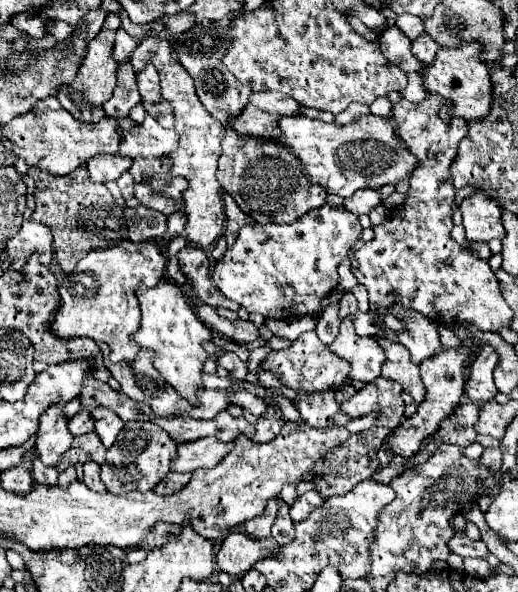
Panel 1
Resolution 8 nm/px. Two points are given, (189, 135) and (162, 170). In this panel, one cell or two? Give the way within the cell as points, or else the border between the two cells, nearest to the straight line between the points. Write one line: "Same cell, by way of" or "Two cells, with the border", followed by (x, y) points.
Two cells, with the border (174, 130), (179, 140), (177, 147), (170, 154), (170, 158), (173, 162), (173, 175), (182, 175), (189, 184), (183, 195), (184, 204)

